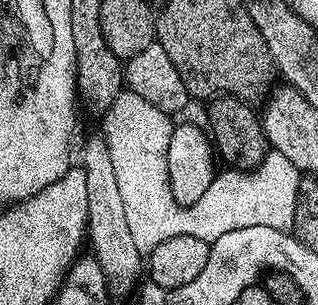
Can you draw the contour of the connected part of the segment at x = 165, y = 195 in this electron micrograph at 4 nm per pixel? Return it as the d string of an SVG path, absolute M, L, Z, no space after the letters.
M129 91L119 93L105 111L118 125L118 151L114 151L116 183L128 228L141 254L148 255L164 239L176 235L192 235L209 243L240 227L276 227L287 231L293 228L302 175L284 155L267 152L262 164L253 171L219 172L200 199L185 205L172 195L166 175L168 143L175 126L171 114Z

